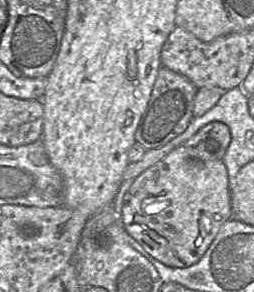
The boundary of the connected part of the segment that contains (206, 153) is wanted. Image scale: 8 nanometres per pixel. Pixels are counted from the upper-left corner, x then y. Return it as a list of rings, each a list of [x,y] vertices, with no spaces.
[[[219,121],[210,122],[198,130],[183,145],[198,160],[222,160],[231,141],[228,126]]]

